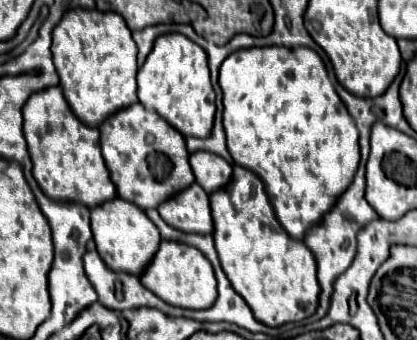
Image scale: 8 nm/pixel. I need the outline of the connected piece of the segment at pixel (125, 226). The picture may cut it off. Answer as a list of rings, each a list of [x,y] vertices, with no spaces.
[[[120,197],[112,199],[110,203],[102,203],[92,211],[92,233],[98,255],[104,259],[106,267],[110,271],[120,271],[136,277],[146,271],[150,259],[154,259],[154,253],[160,247],[160,233],[156,225],[146,217],[142,209]]]

